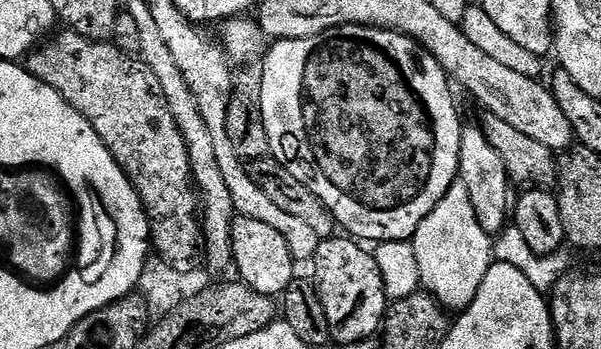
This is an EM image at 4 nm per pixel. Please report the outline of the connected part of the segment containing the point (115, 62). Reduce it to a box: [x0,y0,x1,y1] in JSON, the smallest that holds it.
[27,29,203,262]

